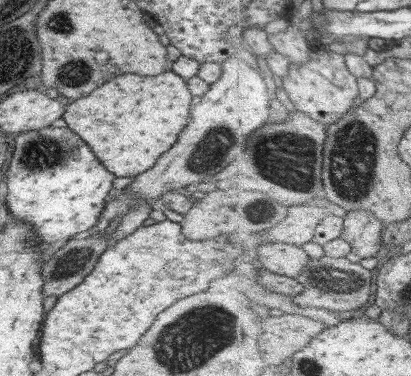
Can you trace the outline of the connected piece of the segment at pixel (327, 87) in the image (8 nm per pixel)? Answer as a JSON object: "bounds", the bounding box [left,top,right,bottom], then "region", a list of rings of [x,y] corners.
{"bounds":[283,49,359,126],"region":[[[314,49],[310,62],[289,66],[283,88],[298,111],[332,126],[358,105],[359,79],[348,70],[345,59],[346,56],[342,54]]]}

